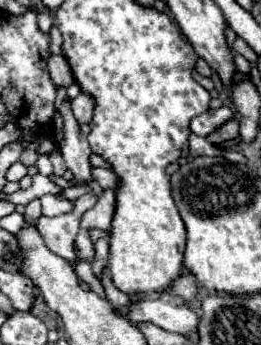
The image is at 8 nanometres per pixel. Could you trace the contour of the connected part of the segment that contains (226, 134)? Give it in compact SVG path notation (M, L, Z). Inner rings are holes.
M230 119L222 127L218 127L212 135L208 135L208 141L214 143L214 145L218 145L220 141L234 139L234 137L238 137L238 121L236 119Z

